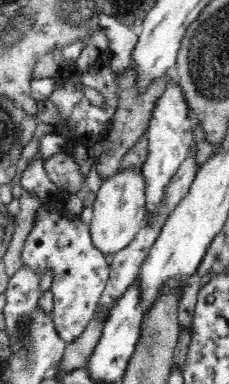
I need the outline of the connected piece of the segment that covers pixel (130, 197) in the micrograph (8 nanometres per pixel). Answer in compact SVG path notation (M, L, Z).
M133 163L129 167L122 167L116 175L109 177L96 192L96 199L92 203L93 217L89 225L93 243L105 255L117 253L139 233L144 225L147 206L148 181L142 164Z

